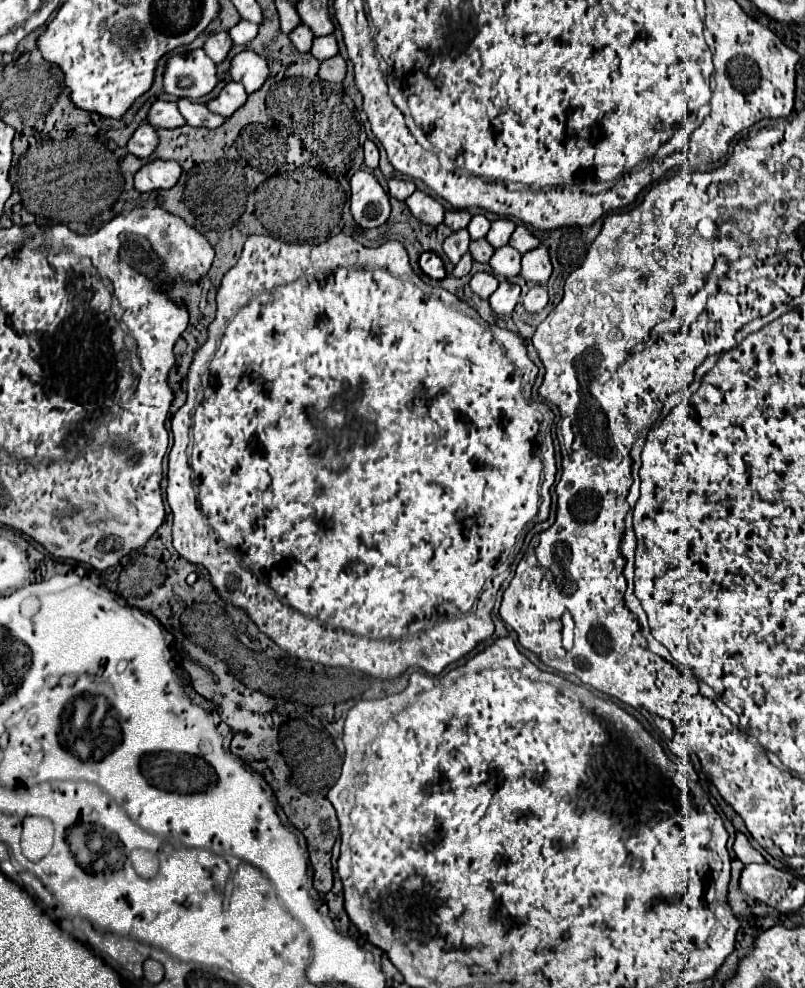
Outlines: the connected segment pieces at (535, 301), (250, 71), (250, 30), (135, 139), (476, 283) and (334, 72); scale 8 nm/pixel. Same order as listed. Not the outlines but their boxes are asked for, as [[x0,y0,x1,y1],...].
[[524,286,548,312],[230,50,268,92],[228,20,258,44],[126,124,158,158],[470,272,498,300],[318,56,346,82]]

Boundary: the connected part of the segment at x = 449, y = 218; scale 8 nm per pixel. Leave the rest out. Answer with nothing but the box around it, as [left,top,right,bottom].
[444,210,470,230]

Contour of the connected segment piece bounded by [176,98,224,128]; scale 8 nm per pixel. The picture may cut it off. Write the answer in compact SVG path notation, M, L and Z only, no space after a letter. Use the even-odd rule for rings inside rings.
M180 98L178 102L178 110L180 114L186 118L186 122L190 126L206 126L206 128L216 128L218 124L222 124L222 116L212 114L208 108L204 108L204 104L198 102L190 102L188 98Z

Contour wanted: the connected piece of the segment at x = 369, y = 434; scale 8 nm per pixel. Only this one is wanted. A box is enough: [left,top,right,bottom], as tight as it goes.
[166,234,557,682]

